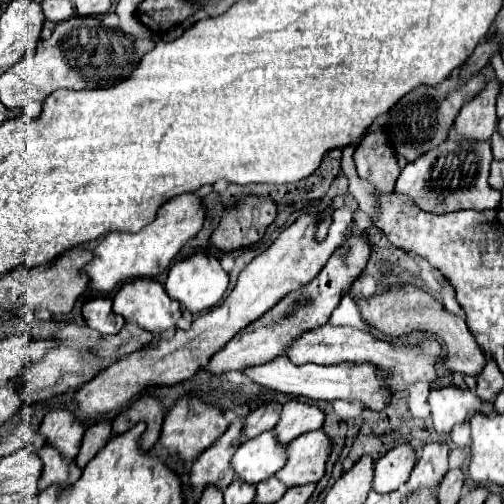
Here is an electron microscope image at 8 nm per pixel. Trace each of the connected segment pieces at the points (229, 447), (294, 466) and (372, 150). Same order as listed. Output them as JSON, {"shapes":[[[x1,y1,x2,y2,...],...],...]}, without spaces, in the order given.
{"shapes":[[[241,421,229,425,229,429,209,447,205,453,195,459,191,473,189,473,189,483,195,493,203,493,207,485,219,487,221,491,233,481,233,471,229,467,229,459,241,445]],[[321,429,305,433,285,447,287,463,277,471,275,477,287,487,317,483,325,473,329,451,331,443]],[[375,131,361,139,359,147,353,155,357,175,365,181,371,181,379,195,389,195,395,187,399,165,397,159,393,159,393,151,389,151,385,143,385,133]]]}

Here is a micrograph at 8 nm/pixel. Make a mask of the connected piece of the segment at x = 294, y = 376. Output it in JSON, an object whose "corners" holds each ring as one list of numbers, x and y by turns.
{"corners":[[277,357,273,361,269,361,267,365,257,365,257,367,249,367,245,369,247,377,267,389,273,391,281,391,281,393,289,393,295,397,309,397,309,399,323,399,323,401,359,401,365,405,365,409,371,411,381,411,387,403,387,395,389,395,389,387,385,385,385,377,381,375,381,371,377,371,377,367,365,363,365,365,315,365,315,363,307,363,307,365,293,365,289,363,289,359,285,357]]}

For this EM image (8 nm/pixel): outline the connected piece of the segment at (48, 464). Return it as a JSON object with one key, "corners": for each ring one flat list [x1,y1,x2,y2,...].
{"corners":[[45,445,39,451,39,457,43,461,43,473,39,479,39,491,57,485,61,489,67,489,71,483,75,483,81,477,81,469,73,463,65,463,65,459,61,459,61,455,57,455,57,451,53,451,53,447]]}

